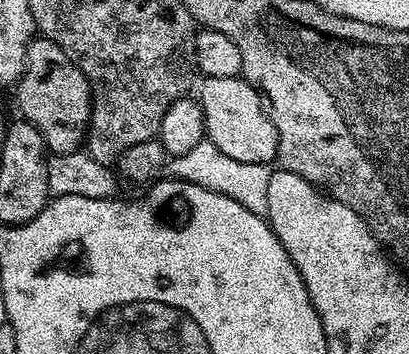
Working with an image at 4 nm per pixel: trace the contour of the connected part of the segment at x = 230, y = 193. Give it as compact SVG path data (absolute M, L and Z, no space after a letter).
M204 139L200 146L188 150L188 154L169 157L169 175L176 180L192 182L196 186L204 186L213 192L224 194L240 206L252 210L252 214L265 217L268 210L268 178L272 171L270 164L257 164L256 162L236 162L236 158L228 158L210 140Z

